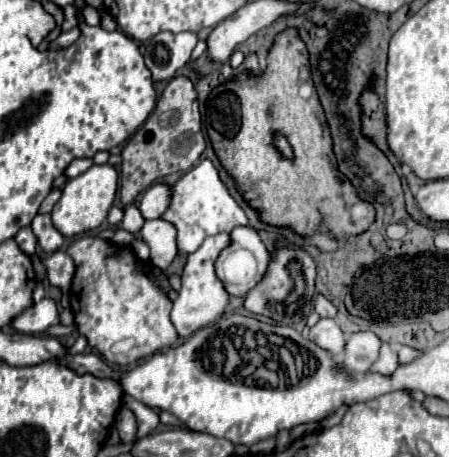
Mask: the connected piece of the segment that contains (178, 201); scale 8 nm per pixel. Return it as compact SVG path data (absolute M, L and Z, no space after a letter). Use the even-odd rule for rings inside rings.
M202 159L196 167L192 167L176 183L170 185L170 205L160 215L160 219L170 221L176 227L178 255L184 255L184 257L188 253L194 253L206 237L230 231L238 225L248 225L244 209L228 193L226 185L220 181L220 175L210 159Z

